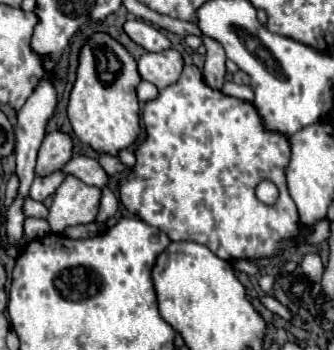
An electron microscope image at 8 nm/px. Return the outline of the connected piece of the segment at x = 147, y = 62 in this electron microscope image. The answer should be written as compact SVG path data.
M175 49L159 51L159 53L143 53L137 61L139 75L153 83L157 89L165 89L173 81L177 81L183 69L183 57Z

